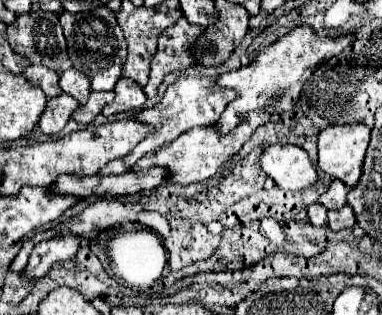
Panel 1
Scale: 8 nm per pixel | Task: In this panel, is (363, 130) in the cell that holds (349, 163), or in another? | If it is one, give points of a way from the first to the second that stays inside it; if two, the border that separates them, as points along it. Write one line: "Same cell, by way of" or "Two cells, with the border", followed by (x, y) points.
Same cell, by way of (343, 146)

